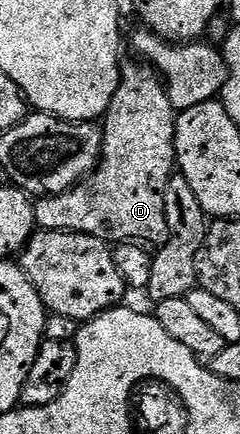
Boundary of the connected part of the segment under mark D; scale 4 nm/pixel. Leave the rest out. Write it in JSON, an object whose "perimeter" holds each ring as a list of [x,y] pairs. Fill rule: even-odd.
{"perimeter":[[[140,62],[121,64],[121,84],[119,89],[115,89],[115,97],[111,97],[111,105],[105,111],[103,116],[103,134],[101,136],[101,162],[97,164],[96,171],[87,179],[82,179],[76,183],[70,191],[64,191],[58,195],[40,196],[33,204],[33,222],[40,230],[43,231],[74,231],[80,235],[90,235],[96,239],[104,239],[110,245],[118,243],[139,243],[142,245],[160,245],[165,242],[167,233],[167,217],[163,213],[163,193],[167,189],[169,180],[175,174],[175,160],[177,154],[173,148],[175,141],[175,129],[177,128],[177,115],[173,110],[171,101],[165,92],[165,84],[152,70],[146,69]]]}

